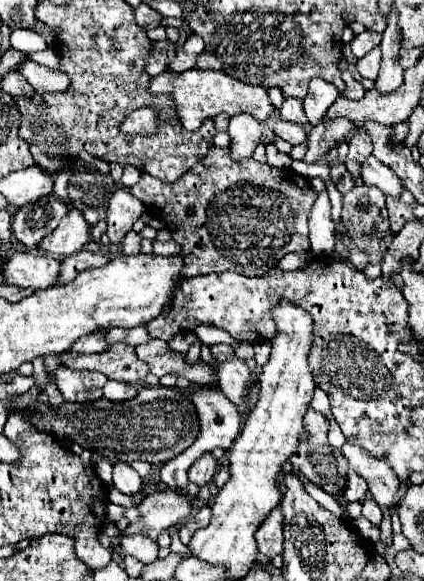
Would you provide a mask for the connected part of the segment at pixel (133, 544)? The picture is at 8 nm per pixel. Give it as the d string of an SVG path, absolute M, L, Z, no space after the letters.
M131 534L131 536L119 536L119 544L123 546L123 550L131 556L135 556L137 560L149 564L153 560L157 560L157 550L159 544L155 540L151 540L145 534Z

